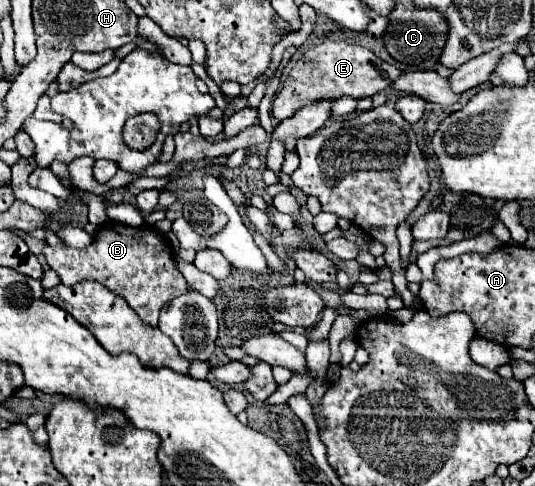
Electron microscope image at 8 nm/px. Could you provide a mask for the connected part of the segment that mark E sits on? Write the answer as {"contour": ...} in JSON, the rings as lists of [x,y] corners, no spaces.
{"contour":[[[325,41],[313,49],[309,49],[299,61],[293,63],[291,71],[281,83],[281,89],[275,95],[273,101],[273,117],[279,121],[293,117],[297,109],[301,109],[307,101],[315,99],[339,99],[343,95],[351,97],[365,97],[365,95],[375,95],[383,89],[387,89],[403,71],[397,69],[395,65],[379,59],[373,51],[345,43],[345,41]]]}

